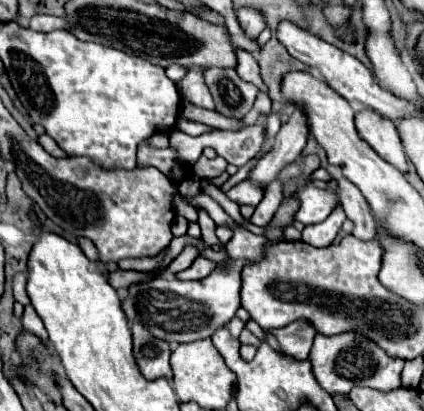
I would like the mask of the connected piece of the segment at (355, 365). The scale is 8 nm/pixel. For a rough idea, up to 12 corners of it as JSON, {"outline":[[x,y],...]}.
{"outline":[[361,334],[315,336],[319,386],[401,388],[403,362]]}

